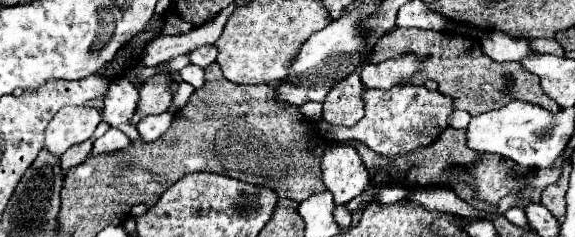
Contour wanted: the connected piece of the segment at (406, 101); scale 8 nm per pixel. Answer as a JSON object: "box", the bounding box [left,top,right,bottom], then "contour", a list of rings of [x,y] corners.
{"box":[319,85,452,159],"contour":[[[396,85],[388,91],[378,89],[366,89],[364,93],[366,103],[366,115],[364,121],[358,121],[354,127],[328,125],[324,119],[319,121],[320,130],[327,140],[354,139],[370,147],[374,153],[384,155],[388,159],[408,155],[420,147],[432,145],[438,135],[448,127],[448,117],[452,115],[452,99],[448,95],[442,95],[440,91],[430,91],[426,87],[418,85]]]}

